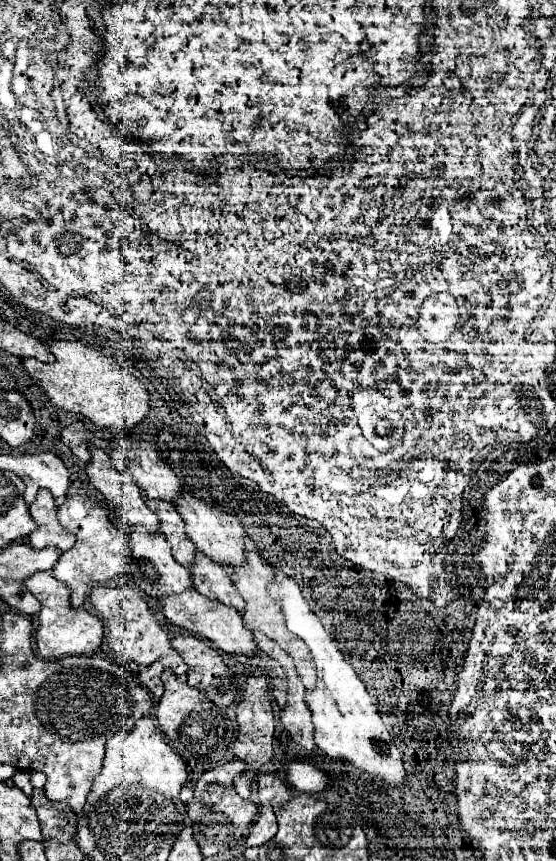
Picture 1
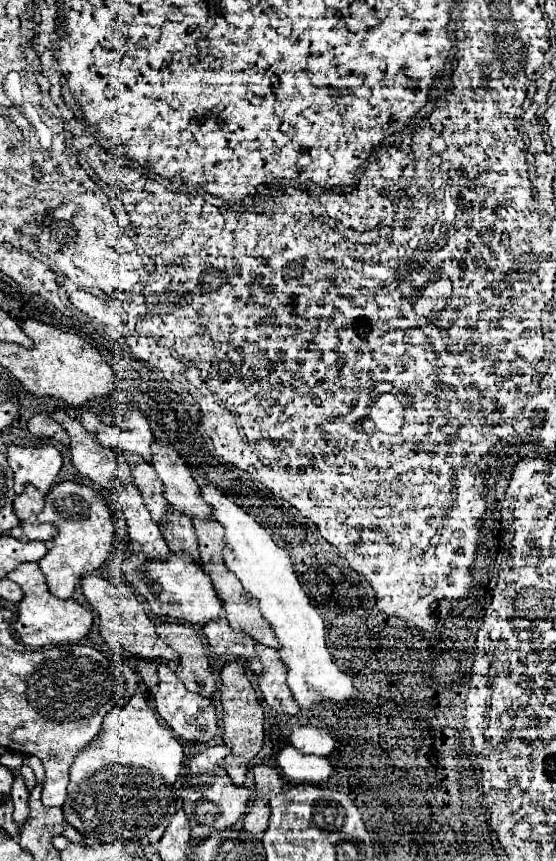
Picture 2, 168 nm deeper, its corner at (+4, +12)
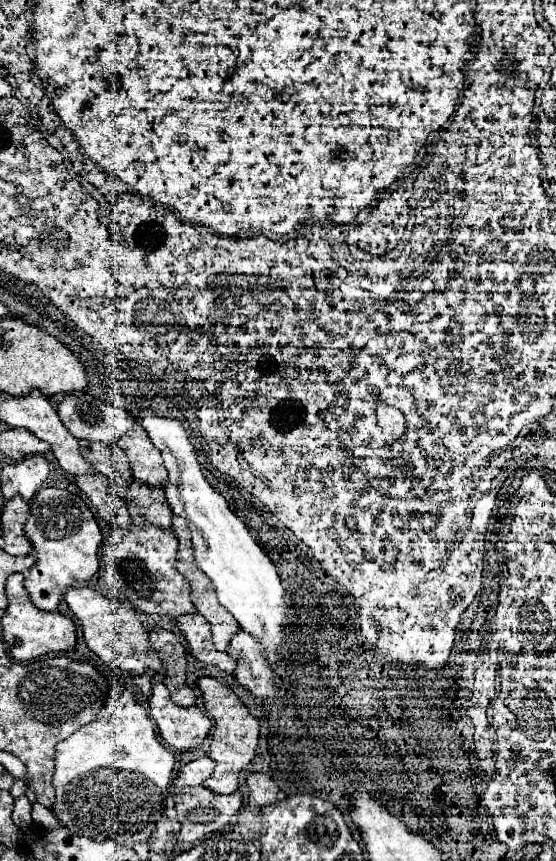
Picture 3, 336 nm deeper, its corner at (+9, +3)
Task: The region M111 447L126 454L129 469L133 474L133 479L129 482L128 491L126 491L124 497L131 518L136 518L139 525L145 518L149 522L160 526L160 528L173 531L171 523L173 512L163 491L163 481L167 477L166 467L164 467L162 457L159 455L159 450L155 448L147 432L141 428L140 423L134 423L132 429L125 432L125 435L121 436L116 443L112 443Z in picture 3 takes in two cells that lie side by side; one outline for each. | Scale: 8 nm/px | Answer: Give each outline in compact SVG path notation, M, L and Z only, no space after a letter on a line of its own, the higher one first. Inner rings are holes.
M134 423L132 429L125 432L116 443L112 443L111 447L126 454L133 479L143 480L152 487L163 489L163 481L167 477L166 467L159 450L140 423Z
M132 479L124 499L131 518L136 518L139 525L145 518L160 528L173 531L171 523L173 512L167 503L163 489L152 487L143 480Z

